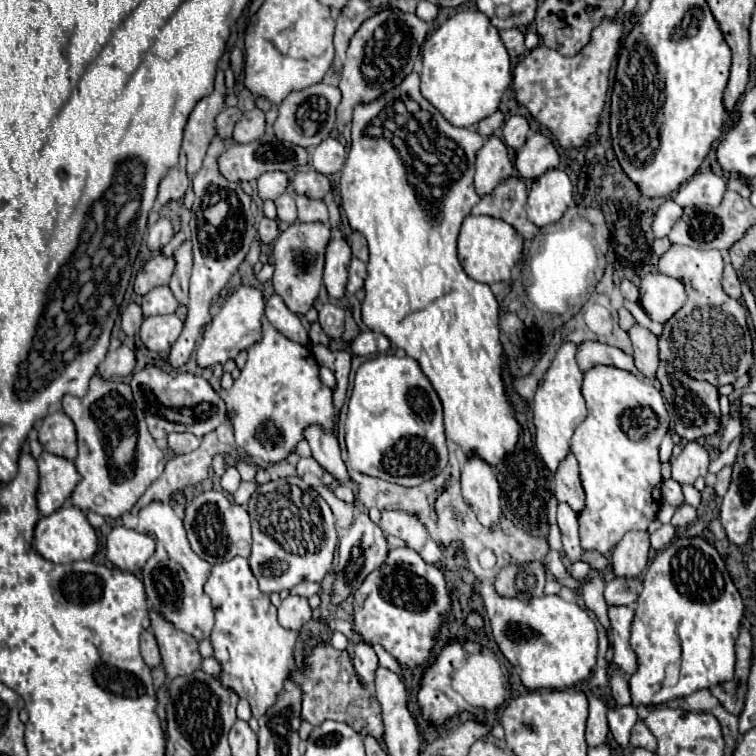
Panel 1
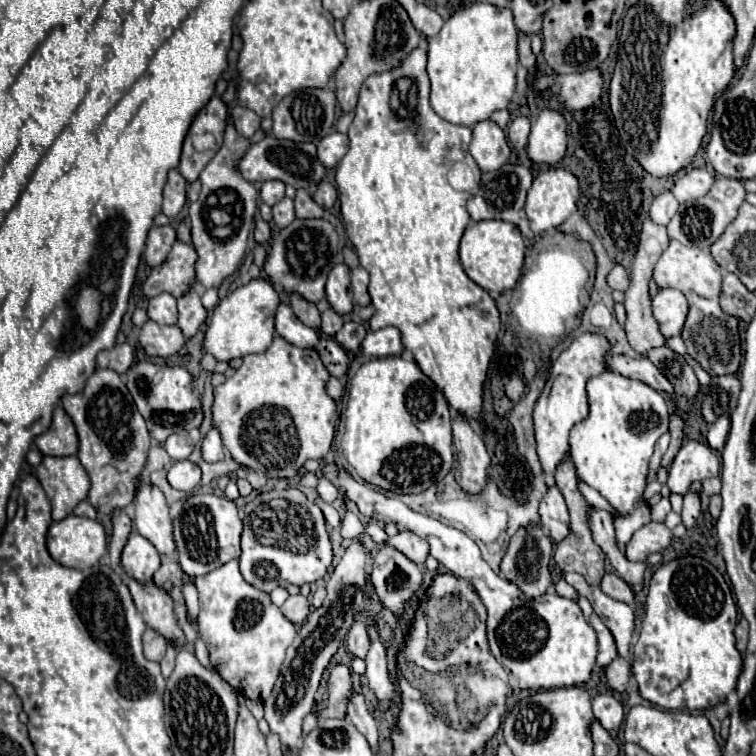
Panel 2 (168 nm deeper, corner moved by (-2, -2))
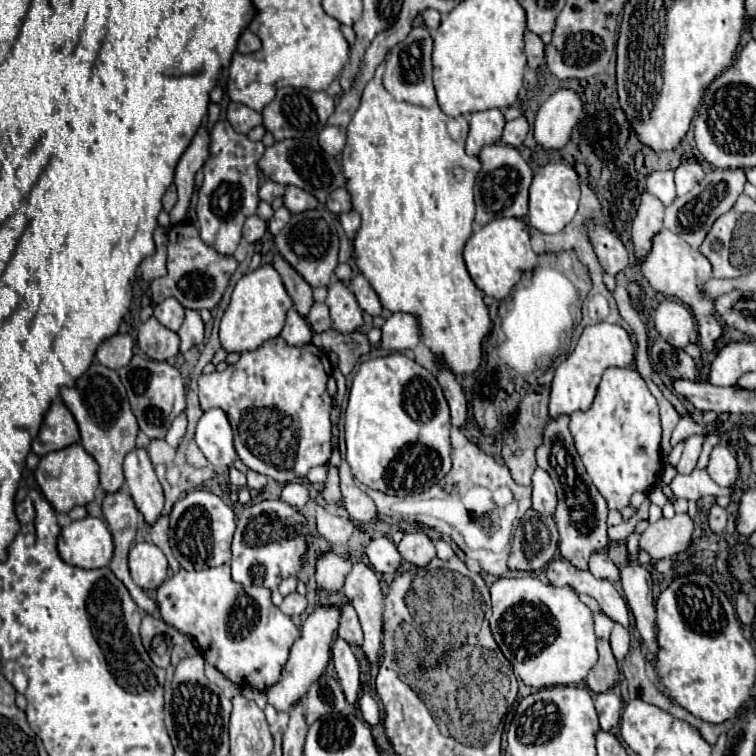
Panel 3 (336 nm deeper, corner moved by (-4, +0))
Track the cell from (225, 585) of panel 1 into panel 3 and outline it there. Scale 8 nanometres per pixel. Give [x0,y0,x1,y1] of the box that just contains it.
[156,563,300,691]

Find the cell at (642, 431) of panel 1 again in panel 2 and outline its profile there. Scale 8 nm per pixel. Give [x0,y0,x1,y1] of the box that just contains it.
[570,371,668,545]

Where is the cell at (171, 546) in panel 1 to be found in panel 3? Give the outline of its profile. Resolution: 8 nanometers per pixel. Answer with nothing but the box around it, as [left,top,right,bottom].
[124,449,164,525]

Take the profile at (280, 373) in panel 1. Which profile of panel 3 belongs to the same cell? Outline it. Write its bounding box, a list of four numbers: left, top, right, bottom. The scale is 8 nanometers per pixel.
[198,337,332,483]

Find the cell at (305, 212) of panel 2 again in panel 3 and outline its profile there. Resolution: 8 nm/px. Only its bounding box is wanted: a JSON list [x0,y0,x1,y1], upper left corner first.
[284,187,318,213]

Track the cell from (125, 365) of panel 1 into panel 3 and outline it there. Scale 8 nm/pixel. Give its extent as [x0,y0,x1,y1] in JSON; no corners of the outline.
[96,333,134,369]

